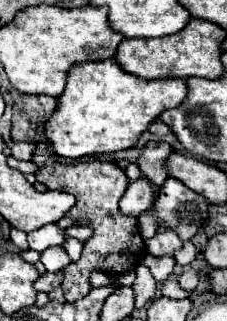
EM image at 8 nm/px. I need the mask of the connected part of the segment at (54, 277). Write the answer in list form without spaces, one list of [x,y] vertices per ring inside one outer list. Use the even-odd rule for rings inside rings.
[[[57,271],[57,273],[45,273],[41,275],[37,281],[35,281],[35,289],[37,291],[43,291],[43,293],[51,293],[53,289],[57,289],[63,281],[63,273]]]

